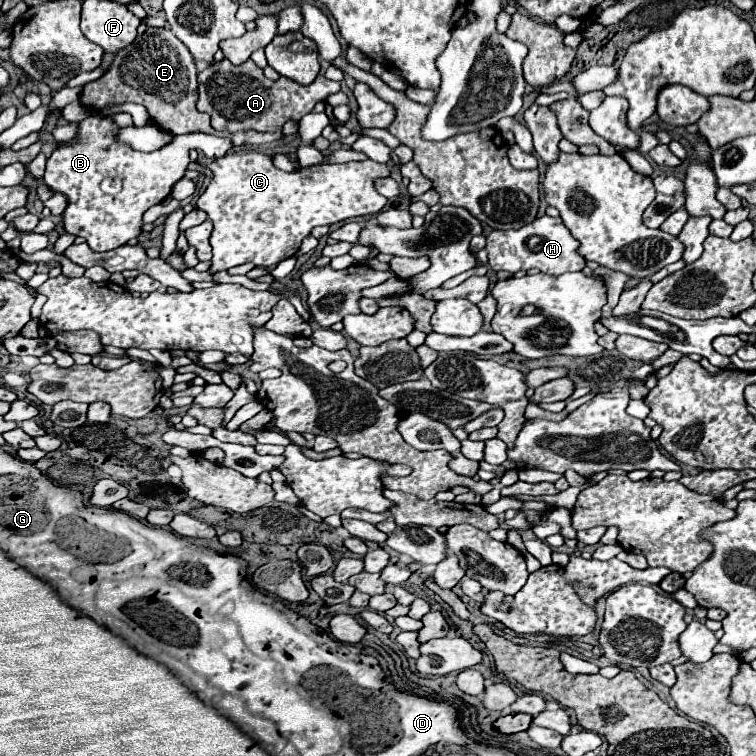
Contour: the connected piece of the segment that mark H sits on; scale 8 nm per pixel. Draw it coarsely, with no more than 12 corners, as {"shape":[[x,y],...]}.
{"shape":[[561,218],[487,236],[489,266],[559,276],[585,268]]}

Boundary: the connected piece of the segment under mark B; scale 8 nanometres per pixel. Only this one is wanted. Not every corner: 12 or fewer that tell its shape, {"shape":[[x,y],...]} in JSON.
{"shape":[[89,116],[55,146],[43,178],[69,198],[65,232],[95,252],[141,234],[191,148],[229,138],[185,134],[139,152]]}

